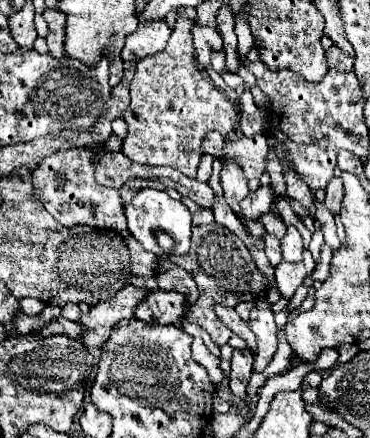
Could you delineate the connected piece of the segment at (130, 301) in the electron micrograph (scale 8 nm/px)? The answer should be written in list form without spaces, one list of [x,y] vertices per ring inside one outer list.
[[[126,285],[114,295],[114,299],[94,305],[86,315],[80,317],[80,321],[88,327],[84,343],[88,347],[100,347],[104,341],[108,341],[112,329],[116,329],[120,321],[132,319],[136,305],[140,305],[140,301],[144,301],[148,293],[148,289]]]

